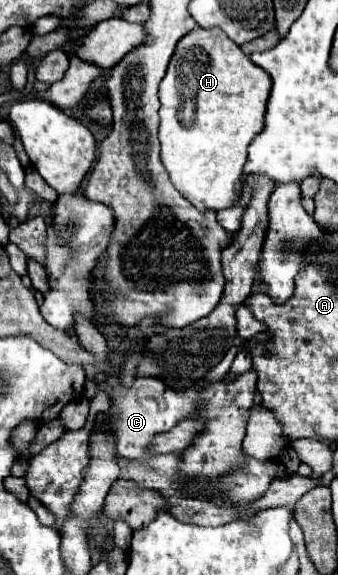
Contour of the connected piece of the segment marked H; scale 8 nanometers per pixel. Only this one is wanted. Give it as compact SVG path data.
M219 27L187 33L159 85L161 163L175 189L197 209L225 209L237 201L251 141L265 127L271 77Z

